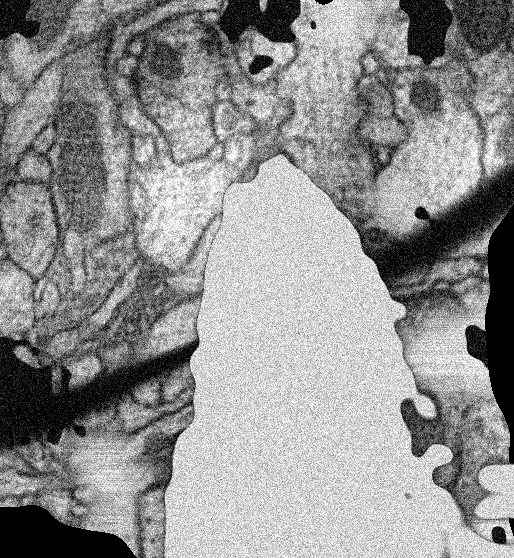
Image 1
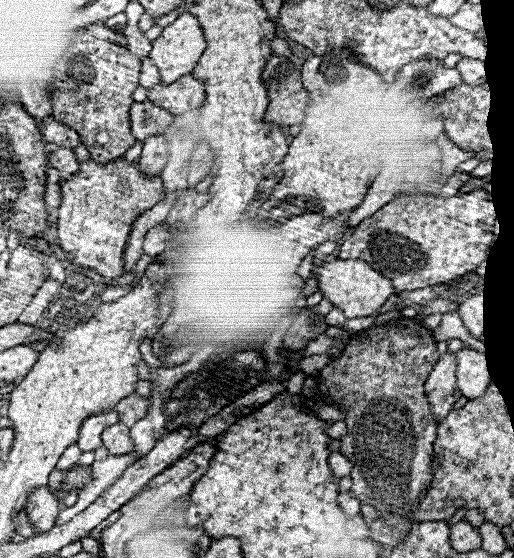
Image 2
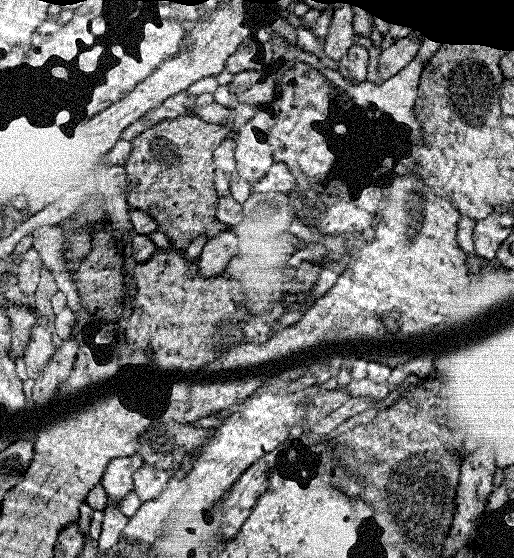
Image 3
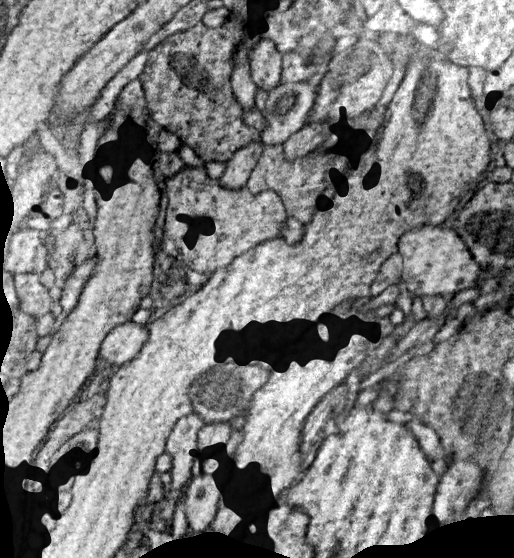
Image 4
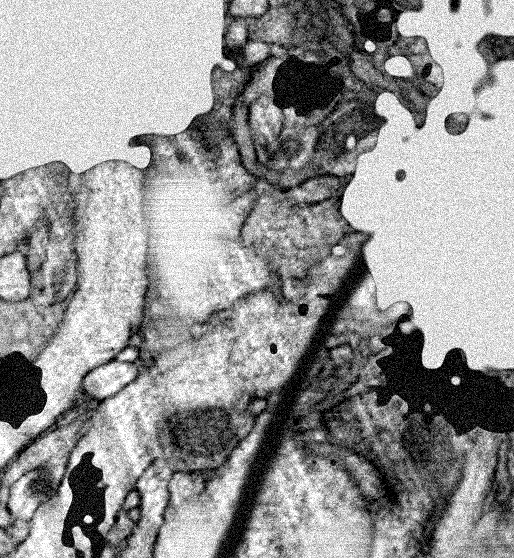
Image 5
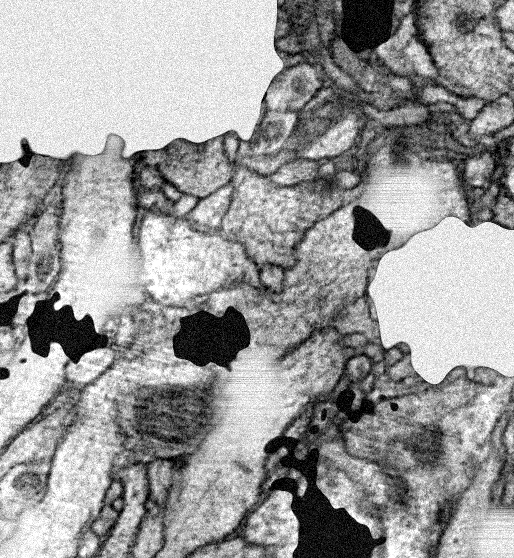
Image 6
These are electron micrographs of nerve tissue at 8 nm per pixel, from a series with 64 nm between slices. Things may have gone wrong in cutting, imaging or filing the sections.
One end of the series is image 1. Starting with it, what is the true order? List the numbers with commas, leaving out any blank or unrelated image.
1, 2, 3, 4, 5, 6

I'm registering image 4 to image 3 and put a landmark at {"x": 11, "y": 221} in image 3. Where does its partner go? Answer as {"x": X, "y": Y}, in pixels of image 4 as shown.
{"x": 32, "y": 144}

